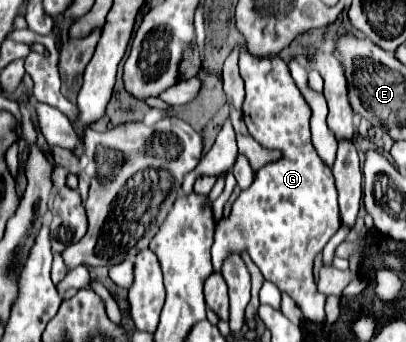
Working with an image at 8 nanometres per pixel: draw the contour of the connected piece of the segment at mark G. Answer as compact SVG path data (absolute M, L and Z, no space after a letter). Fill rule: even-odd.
M248 51L240 53L240 75L246 85L246 99L244 99L244 123L250 135L266 149L276 149L282 153L280 159L266 163L262 169L256 171L254 183L238 195L232 205L232 213L228 219L222 219L216 227L214 245L212 245L212 263L214 269L220 271L222 261L226 259L228 251L242 253L248 249L252 261L258 265L266 281L272 281L280 291L286 291L296 305L302 309L304 319L310 323L326 323L326 295L318 291L312 265L314 257L324 249L330 237L340 229L340 209L338 209L338 191L332 183L330 167L318 157L316 149L310 141L310 105L306 103L304 95L296 87L294 79L290 77L288 65L278 55L268 57L254 57Z

